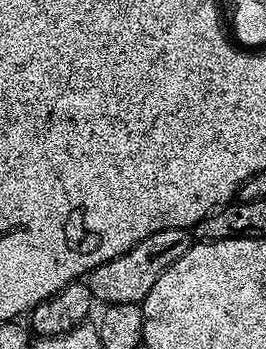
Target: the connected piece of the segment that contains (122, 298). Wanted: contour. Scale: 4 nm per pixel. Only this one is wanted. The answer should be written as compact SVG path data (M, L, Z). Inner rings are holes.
M187 228L158 230L158 234L150 234L150 238L142 238L142 242L126 250L126 254L110 262L102 262L102 266L88 273L86 283L92 291L93 301L100 303L101 300L101 305L104 306L140 304L146 298L146 294L150 294L154 282L158 282L158 278L162 278L165 270L174 266L174 262L178 262L178 258L182 258L182 254L186 254L186 250L190 250L193 243L193 233Z

